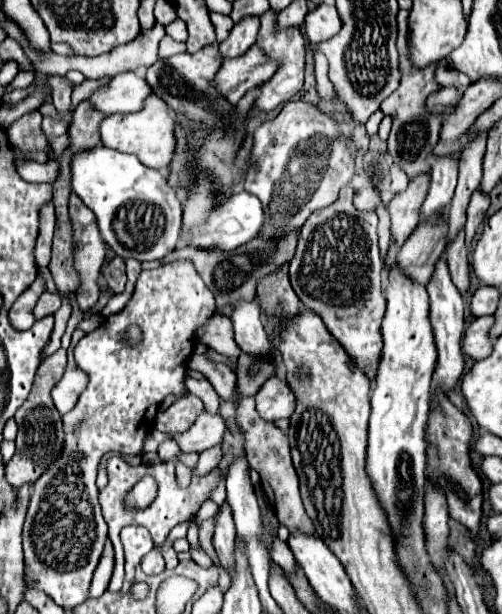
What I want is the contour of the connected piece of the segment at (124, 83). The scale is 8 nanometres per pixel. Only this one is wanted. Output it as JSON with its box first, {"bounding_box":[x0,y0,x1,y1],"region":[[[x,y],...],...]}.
{"bounding_box":[90,71,152,115],"region":[[[134,71],[118,73],[110,85],[98,89],[90,101],[106,115],[112,113],[132,113],[144,107],[146,97],[152,93],[144,77],[138,77]]]}

